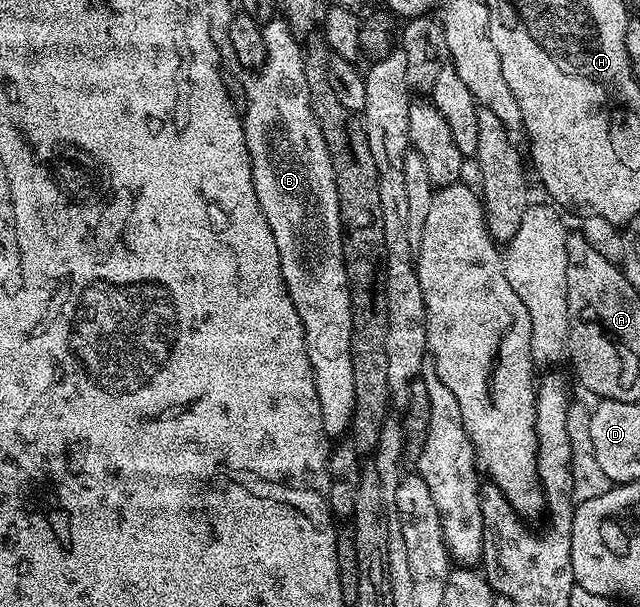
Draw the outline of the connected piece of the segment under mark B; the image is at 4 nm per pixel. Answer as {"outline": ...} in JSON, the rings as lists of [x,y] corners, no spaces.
{"outline":[[[281,18],[263,24],[262,37],[266,43],[266,61],[262,68],[245,77],[246,106],[242,116],[242,129],[252,162],[256,198],[260,202],[264,218],[268,218],[272,238],[276,238],[276,250],[280,250],[280,270],[284,274],[286,289],[304,326],[304,342],[316,382],[316,394],[320,398],[324,430],[327,437],[334,438],[349,429],[350,418],[354,413],[350,353],[352,310],[346,263],[342,253],[342,219],[336,194],[336,178],[322,128],[312,114],[308,82],[304,78],[304,48],[299,37],[294,35],[288,22]]]}

